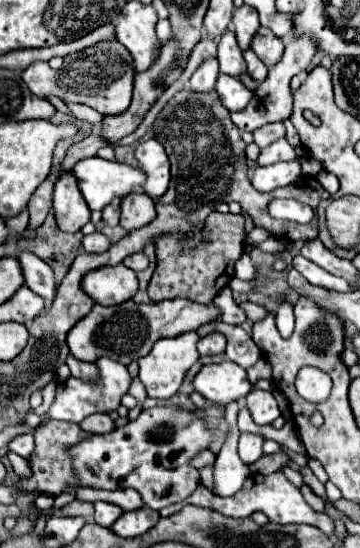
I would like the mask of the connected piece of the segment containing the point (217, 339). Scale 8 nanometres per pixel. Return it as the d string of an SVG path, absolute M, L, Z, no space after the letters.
M211 332L197 342L197 350L201 356L221 354L221 352L225 352L225 344L227 344L227 338L221 332Z

